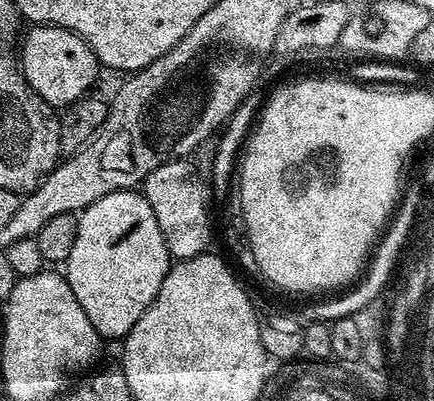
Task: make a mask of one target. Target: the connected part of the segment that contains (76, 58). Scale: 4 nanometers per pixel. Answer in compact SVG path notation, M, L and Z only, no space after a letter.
M34 25L22 39L20 70L28 85L49 107L65 109L87 94L98 79L100 64L94 50L75 31L53 25Z

